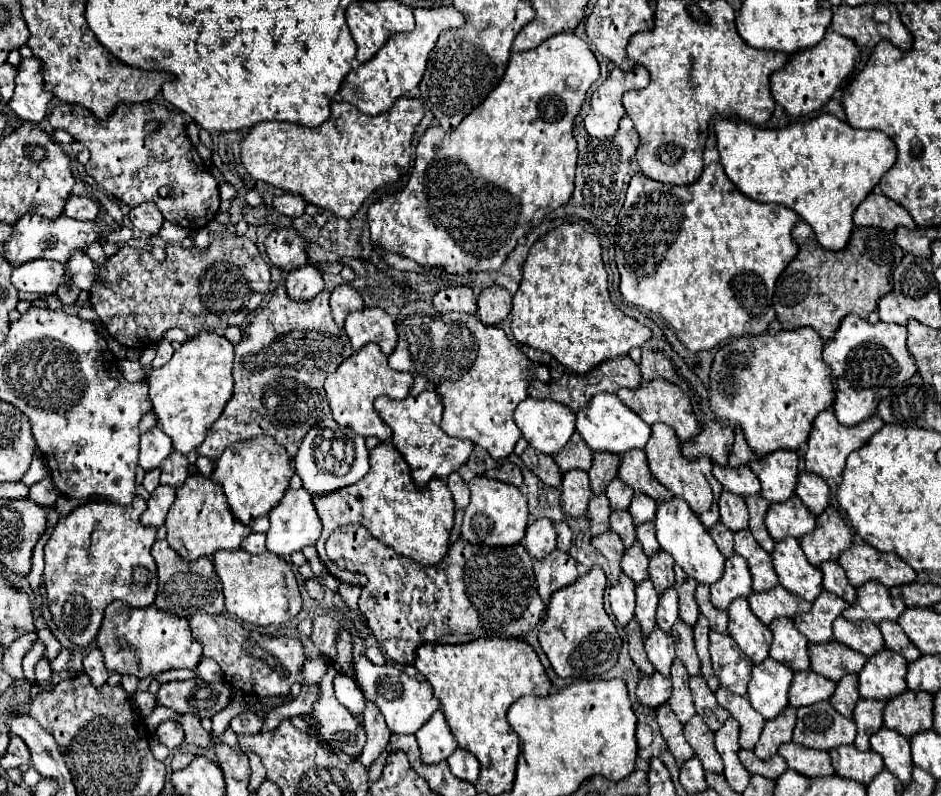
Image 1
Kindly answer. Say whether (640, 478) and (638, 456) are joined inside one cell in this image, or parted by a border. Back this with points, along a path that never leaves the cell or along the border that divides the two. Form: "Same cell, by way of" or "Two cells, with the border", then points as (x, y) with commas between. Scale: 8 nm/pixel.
Same cell, by way of (643, 467)

